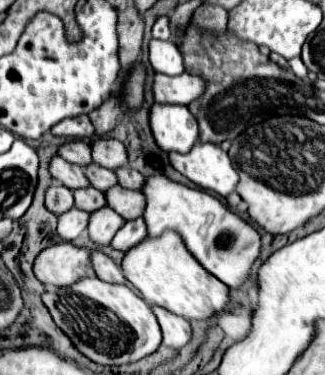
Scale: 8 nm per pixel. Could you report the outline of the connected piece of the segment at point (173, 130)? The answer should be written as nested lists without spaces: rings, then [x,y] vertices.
[[[153,104],[149,114],[149,126],[155,142],[165,152],[189,152],[199,140],[197,120],[187,106],[177,104]]]

